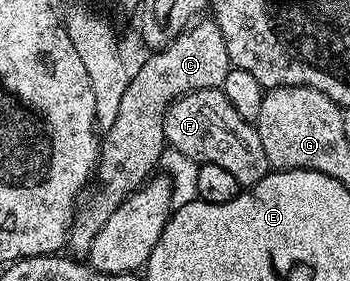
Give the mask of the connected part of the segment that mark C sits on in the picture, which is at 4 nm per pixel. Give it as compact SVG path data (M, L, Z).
M209 16L194 22L171 44L148 56L150 58L137 71L132 71L123 100L119 100L115 122L100 139L95 171L98 186L94 185L88 191L89 199L87 194L76 207L73 223L69 226L67 246L74 250L74 255L88 255L95 236L99 236L99 228L107 224L107 216L123 205L125 199L158 169L161 155L167 149L164 116L169 106L193 90L224 87L225 77L231 69L223 32L219 32L217 23Z

